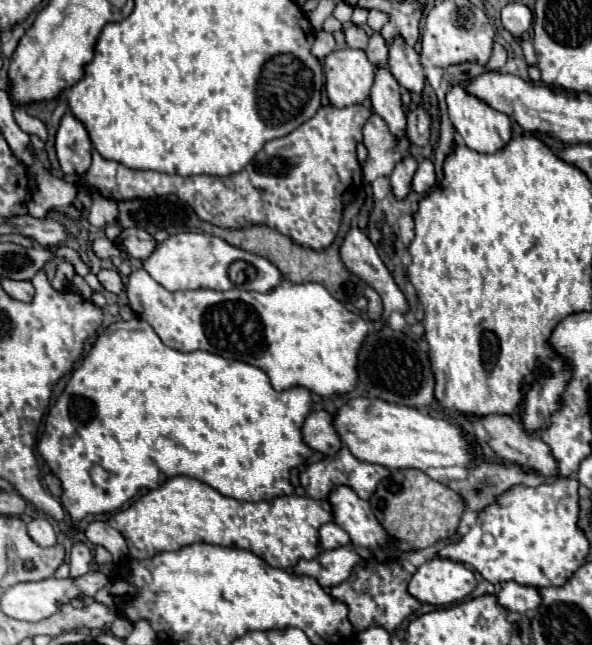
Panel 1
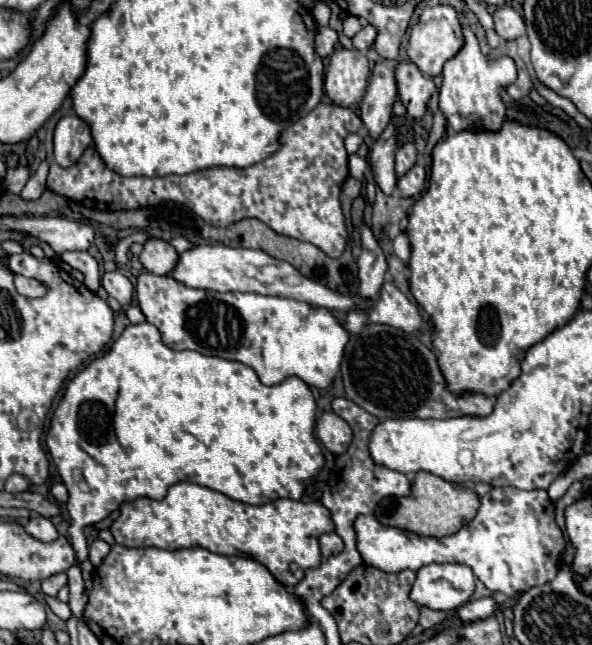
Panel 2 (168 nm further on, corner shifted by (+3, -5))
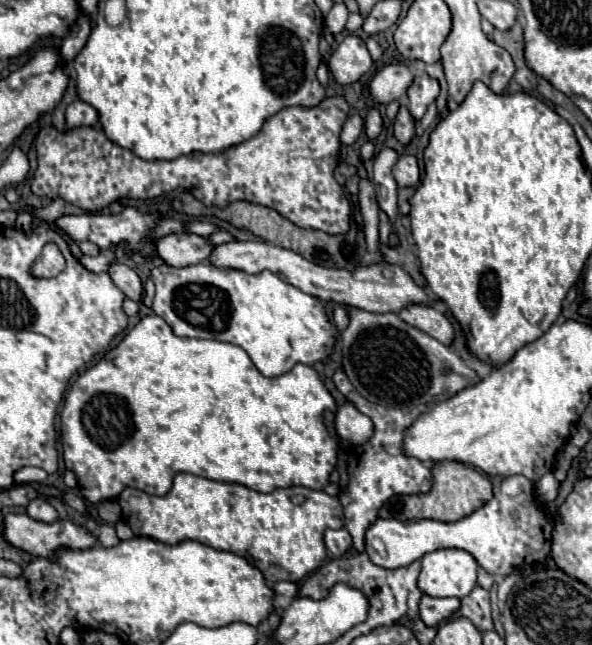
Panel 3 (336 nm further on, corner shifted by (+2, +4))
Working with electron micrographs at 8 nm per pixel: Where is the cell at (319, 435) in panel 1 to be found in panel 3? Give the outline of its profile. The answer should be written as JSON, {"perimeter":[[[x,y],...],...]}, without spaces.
{"perimeter":[[[345,403],[335,413],[335,431],[341,441],[347,441],[351,445],[363,445],[373,433],[373,423],[351,403]]]}

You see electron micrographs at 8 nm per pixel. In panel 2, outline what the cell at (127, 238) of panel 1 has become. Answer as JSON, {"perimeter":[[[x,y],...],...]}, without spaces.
{"perimeter":[[[156,238],[148,240],[140,254],[140,262],[144,264],[144,268],[160,276],[170,274],[176,268],[176,258],[178,252],[174,250],[174,246],[166,240],[156,240]]]}

